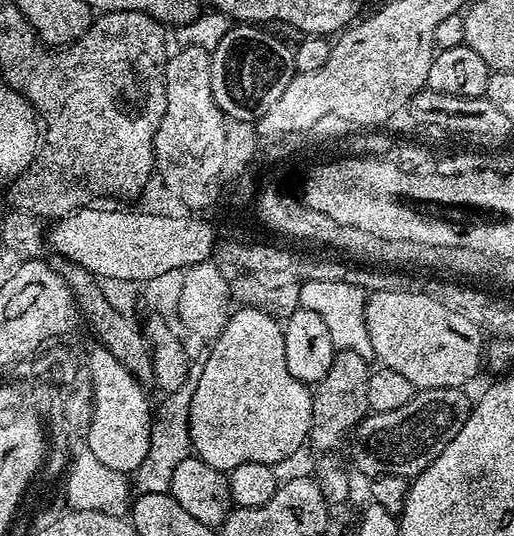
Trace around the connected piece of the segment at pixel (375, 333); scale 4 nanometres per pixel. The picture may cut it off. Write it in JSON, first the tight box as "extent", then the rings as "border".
{"extent":[363,292,484,389],"border":[[[371,292],[366,297],[366,308],[363,310],[366,319],[368,337],[371,339],[371,350],[378,358],[377,363],[383,368],[397,370],[414,384],[415,389],[424,388],[461,388],[478,372],[478,367],[484,364],[484,344],[482,348],[483,329],[470,322],[463,315],[448,310],[435,299],[422,293],[387,293]]]}

